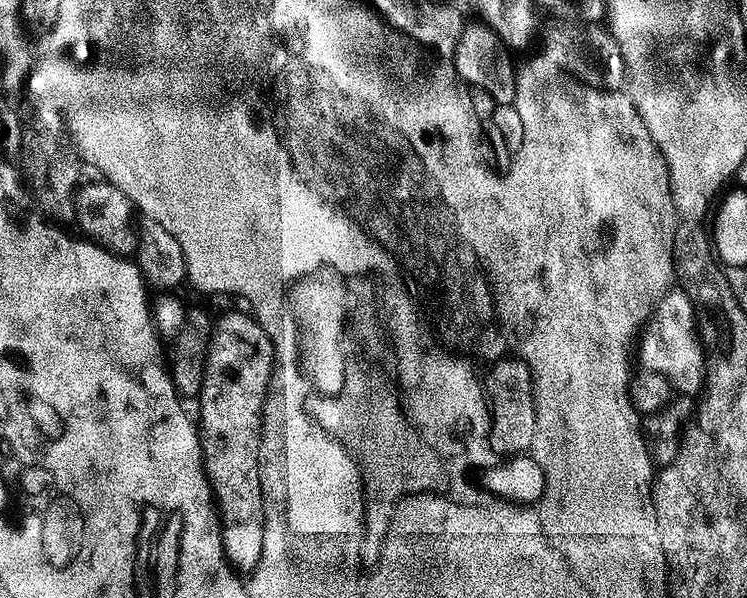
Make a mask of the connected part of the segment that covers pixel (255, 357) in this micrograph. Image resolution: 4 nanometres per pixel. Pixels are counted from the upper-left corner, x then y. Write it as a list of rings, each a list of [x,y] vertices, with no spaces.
[[[228,310],[220,317],[215,317],[214,327],[208,337],[208,356],[204,360],[204,385],[200,387],[198,403],[200,403],[200,420],[198,416],[198,431],[200,434],[200,452],[204,455],[204,473],[208,475],[208,484],[212,488],[212,494],[216,501],[220,518],[220,537],[224,547],[224,556],[233,569],[240,574],[251,574],[258,566],[258,558],[262,558],[262,534],[264,533],[264,499],[262,498],[262,486],[260,485],[260,430],[264,426],[264,400],[268,396],[268,383],[272,381],[272,343],[262,330],[262,326],[247,311],[236,312]]]

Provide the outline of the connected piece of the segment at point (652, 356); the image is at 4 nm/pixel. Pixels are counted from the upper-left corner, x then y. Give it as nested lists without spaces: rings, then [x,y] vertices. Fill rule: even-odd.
[[[669,290],[664,293],[652,309],[638,336],[640,344],[639,367],[653,371],[666,378],[671,387],[680,394],[699,393],[704,380],[704,350],[693,334],[692,303],[683,290]]]

